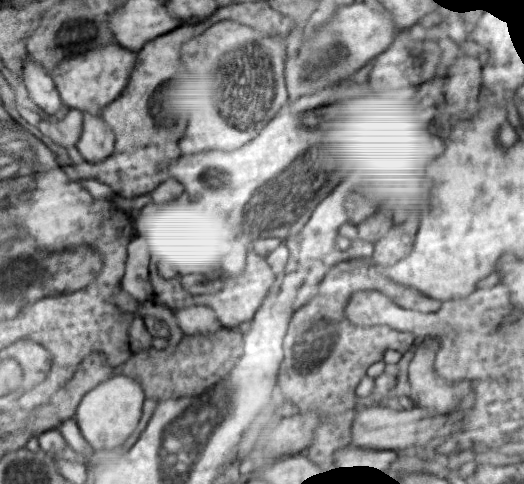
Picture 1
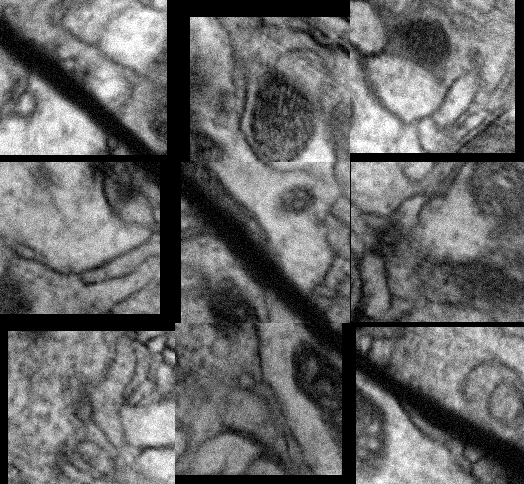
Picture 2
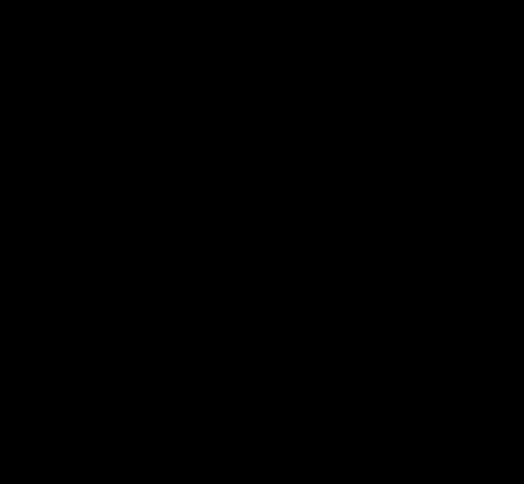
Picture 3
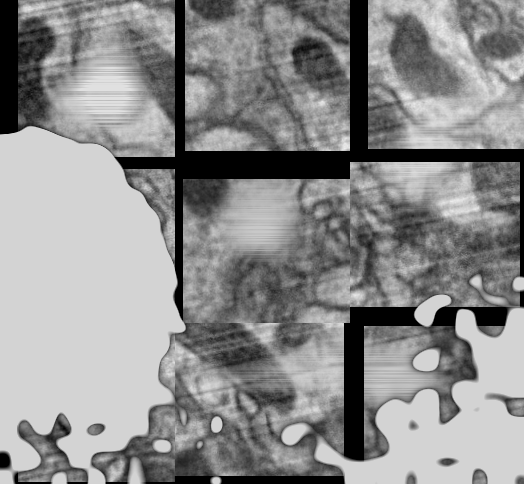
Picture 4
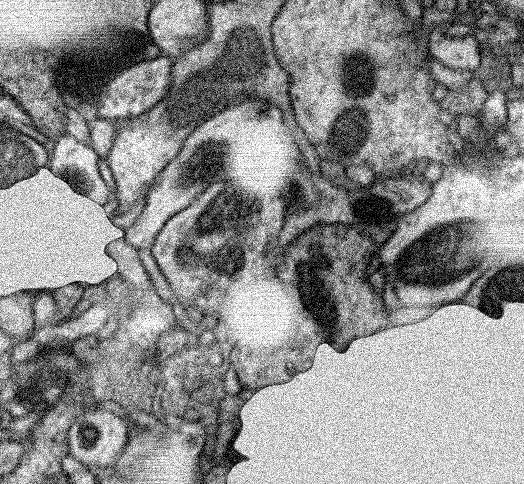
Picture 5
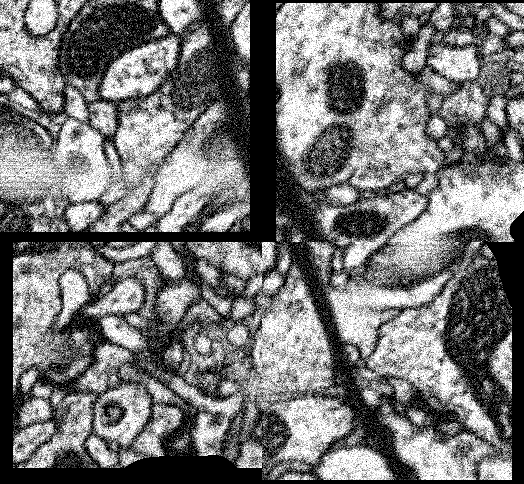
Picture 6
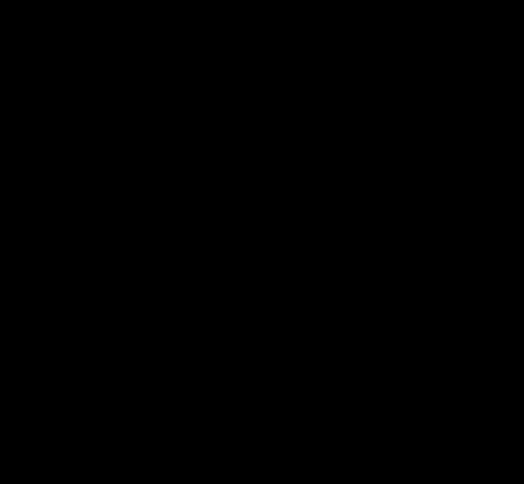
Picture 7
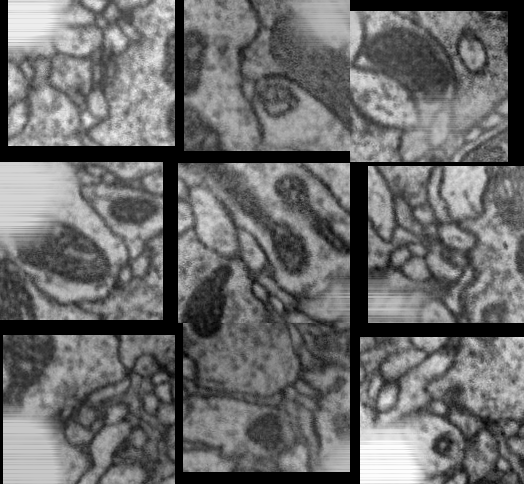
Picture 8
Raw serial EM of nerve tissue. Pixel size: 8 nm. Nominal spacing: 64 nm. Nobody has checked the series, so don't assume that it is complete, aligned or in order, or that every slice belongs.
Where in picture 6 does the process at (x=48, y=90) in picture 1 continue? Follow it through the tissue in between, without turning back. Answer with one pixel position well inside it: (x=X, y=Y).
(x=74, y=105)

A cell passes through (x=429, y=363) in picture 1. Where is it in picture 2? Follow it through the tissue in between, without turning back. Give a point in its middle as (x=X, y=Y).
(x=108, y=398)

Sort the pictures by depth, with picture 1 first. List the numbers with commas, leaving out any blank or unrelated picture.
1, 2, 4, 8, 6, 5

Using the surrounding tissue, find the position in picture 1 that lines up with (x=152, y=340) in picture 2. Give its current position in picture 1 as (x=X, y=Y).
(x=395, y=353)

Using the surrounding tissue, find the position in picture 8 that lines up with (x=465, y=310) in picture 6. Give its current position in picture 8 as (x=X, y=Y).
(x=17, y=305)

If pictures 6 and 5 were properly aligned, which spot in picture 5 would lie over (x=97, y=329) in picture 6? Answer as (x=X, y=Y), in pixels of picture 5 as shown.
(x=70, y=351)

